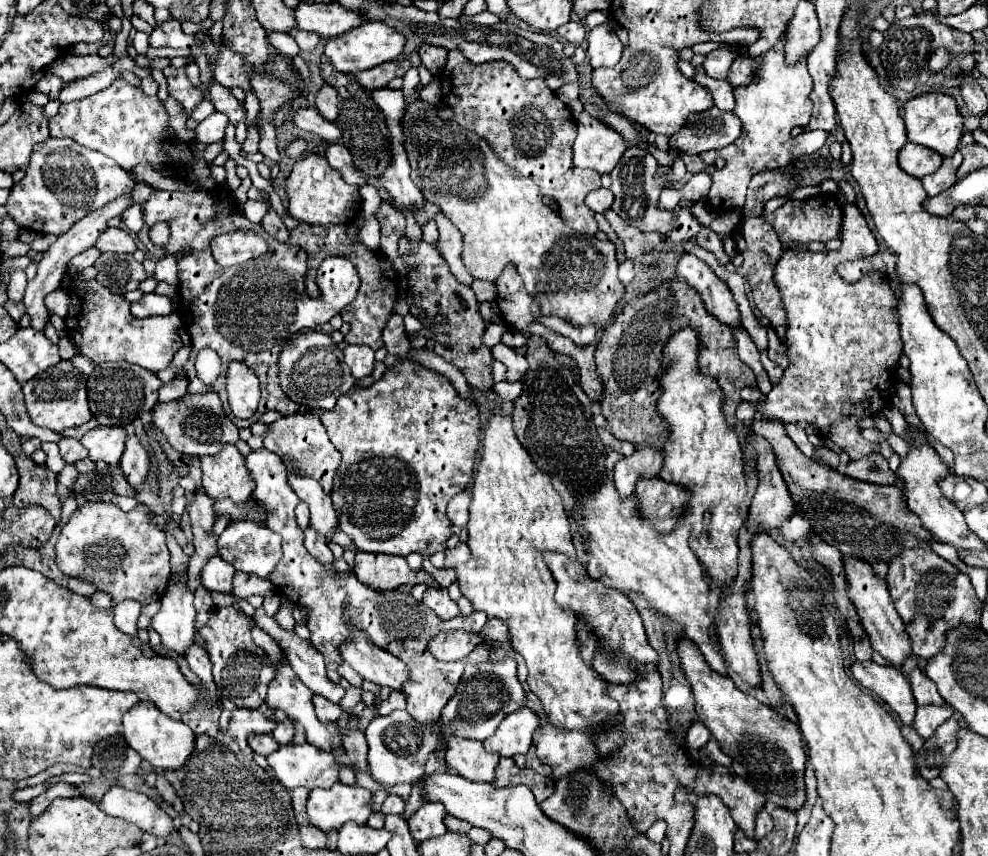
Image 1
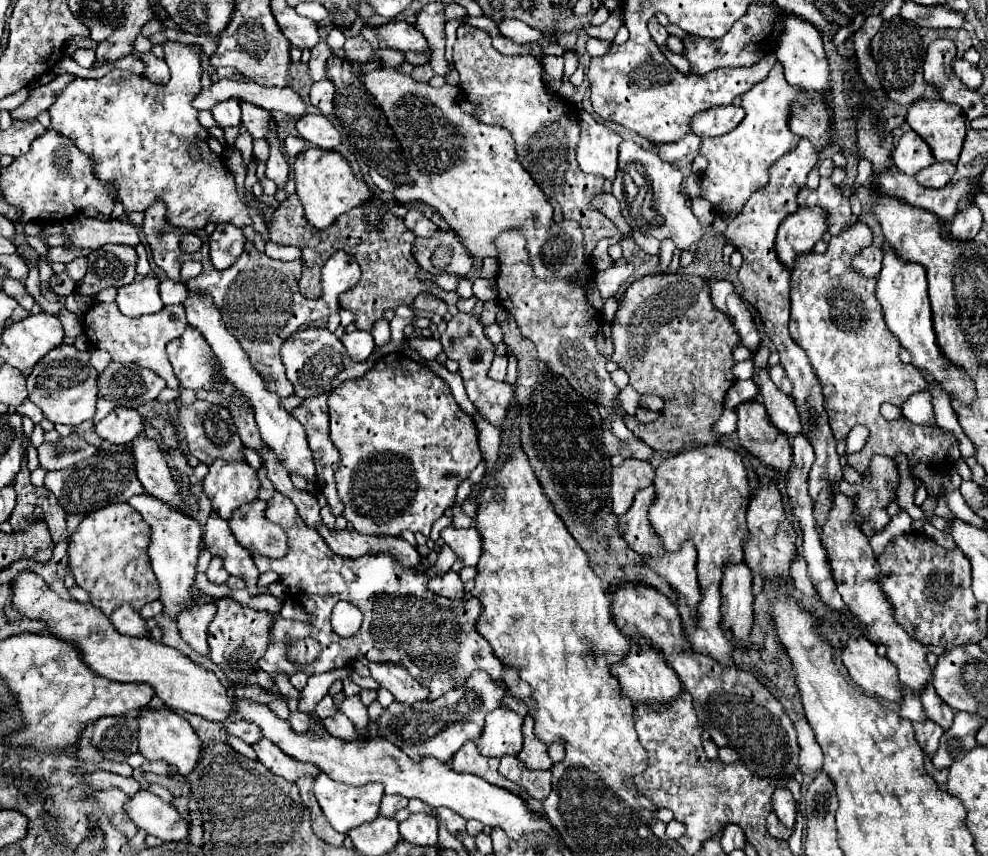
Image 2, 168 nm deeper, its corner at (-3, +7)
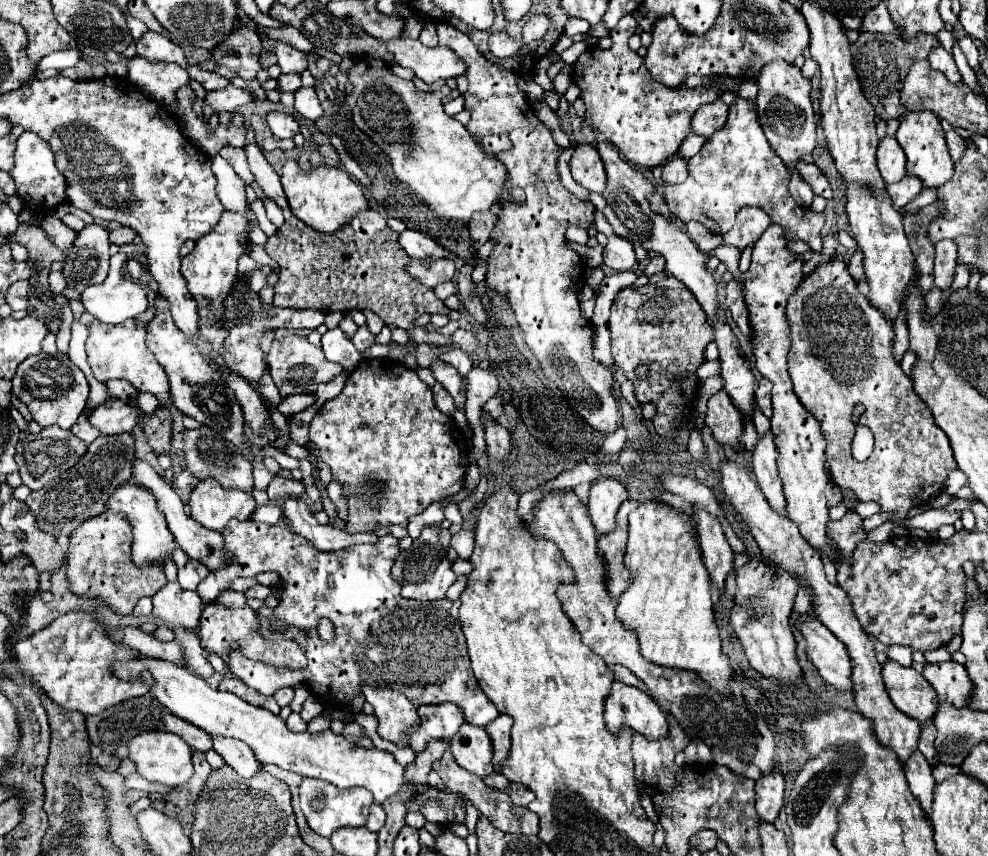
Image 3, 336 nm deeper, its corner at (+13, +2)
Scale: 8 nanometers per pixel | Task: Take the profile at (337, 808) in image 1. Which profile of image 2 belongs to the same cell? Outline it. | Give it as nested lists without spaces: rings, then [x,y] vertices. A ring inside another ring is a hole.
[[[320,773],[314,779],[314,795],[322,807],[322,813],[326,815],[328,823],[338,831],[338,833],[348,833],[350,829],[370,823],[378,817],[378,809],[380,809],[380,801],[384,795],[384,787],[380,783],[368,783],[364,787],[350,787],[338,781],[332,781],[328,775]]]

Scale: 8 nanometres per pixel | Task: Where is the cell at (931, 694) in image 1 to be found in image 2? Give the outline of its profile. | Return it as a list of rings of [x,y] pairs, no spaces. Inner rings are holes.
[[[928,685],[922,693],[920,693],[920,701],[926,709],[926,715],[930,721],[938,723],[944,731],[948,731],[948,727],[952,725],[954,719],[954,709],[950,709],[946,703],[940,701],[940,697],[936,695],[936,691],[932,691],[932,685]]]

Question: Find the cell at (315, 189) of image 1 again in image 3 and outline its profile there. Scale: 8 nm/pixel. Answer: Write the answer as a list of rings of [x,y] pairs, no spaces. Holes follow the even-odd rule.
[[[290,158],[282,168],[282,186],[290,204],[292,214],[314,228],[316,232],[336,232],[344,222],[348,222],[356,212],[368,208],[368,200],[362,188],[340,168],[332,166],[316,166],[304,172],[300,164]]]

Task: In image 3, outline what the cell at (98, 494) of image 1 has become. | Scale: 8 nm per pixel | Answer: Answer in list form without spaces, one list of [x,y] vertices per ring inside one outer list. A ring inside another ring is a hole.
[[[132,434],[98,436],[88,446],[88,452],[80,458],[76,466],[72,466],[68,472],[64,472],[44,488],[30,492],[30,496],[26,498],[26,504],[34,512],[40,530],[54,536],[60,534],[70,536],[82,522],[104,512],[108,496],[112,496],[116,488],[120,488],[130,480],[132,460],[134,460]]]

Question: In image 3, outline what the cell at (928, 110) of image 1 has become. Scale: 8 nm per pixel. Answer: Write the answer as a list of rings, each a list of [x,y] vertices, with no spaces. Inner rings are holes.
[[[910,112],[910,114],[906,114],[900,120],[896,140],[900,142],[900,146],[906,152],[908,174],[918,176],[924,182],[924,186],[936,188],[936,186],[942,186],[946,180],[952,178],[954,164],[950,160],[948,146],[944,140],[944,128],[942,128],[940,120],[936,118],[936,114],[932,114],[932,112]]]

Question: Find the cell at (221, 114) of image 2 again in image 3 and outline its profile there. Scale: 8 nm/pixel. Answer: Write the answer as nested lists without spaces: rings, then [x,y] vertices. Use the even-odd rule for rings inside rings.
[[[228,86],[226,90],[216,90],[216,92],[208,92],[206,94],[206,104],[214,110],[214,112],[232,112],[234,108],[250,102],[254,96],[248,90],[240,90],[234,86]]]

